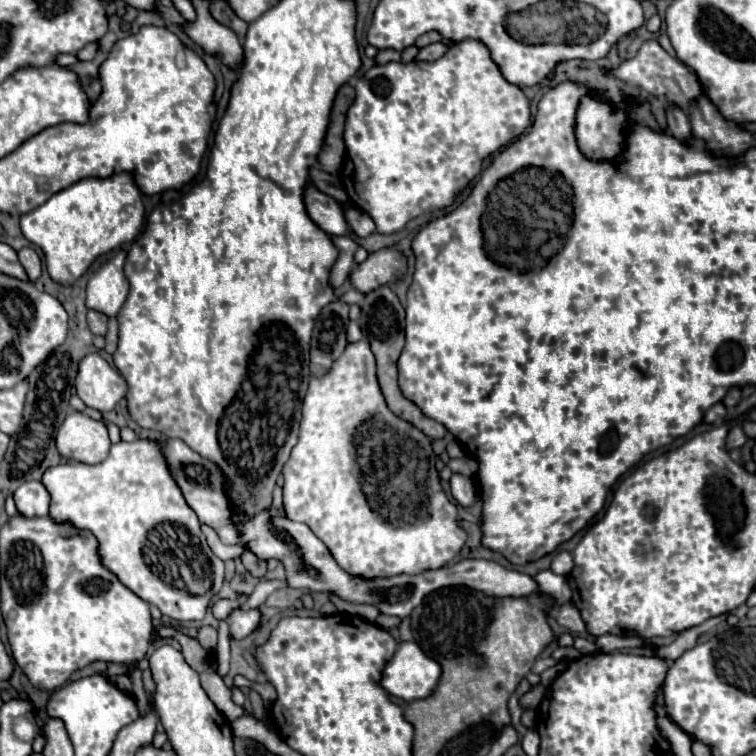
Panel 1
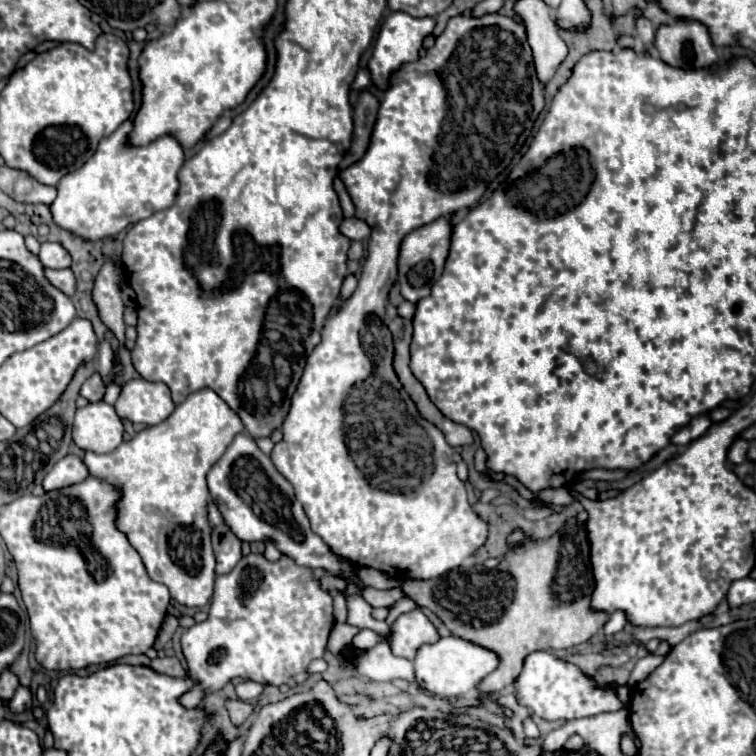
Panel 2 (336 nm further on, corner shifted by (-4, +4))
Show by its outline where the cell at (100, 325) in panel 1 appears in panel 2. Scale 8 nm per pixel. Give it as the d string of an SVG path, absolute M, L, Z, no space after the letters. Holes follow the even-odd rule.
M106 262L102 266L102 270L98 272L98 276L96 276L94 290L92 290L92 300L94 300L96 308L98 308L100 320L118 338L120 346L125 348L126 324L122 320L124 302L122 302L122 296L120 296L118 280L120 280L118 268L112 262Z

